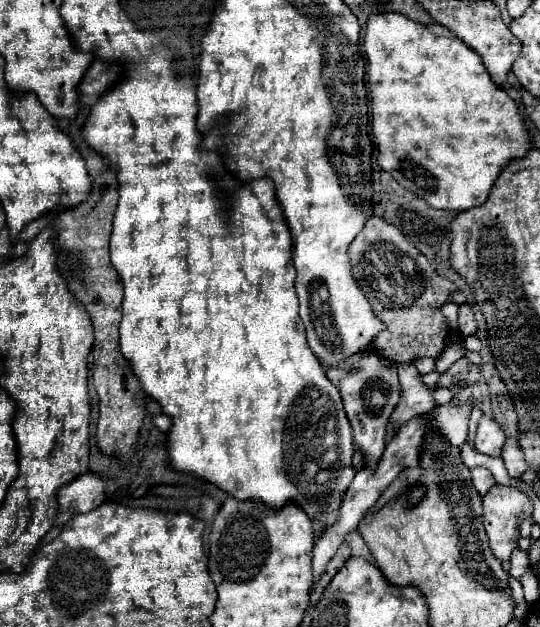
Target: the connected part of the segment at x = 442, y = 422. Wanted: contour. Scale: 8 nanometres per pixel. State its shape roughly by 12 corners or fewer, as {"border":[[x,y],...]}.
{"border":[[470,389],[454,393],[452,405],[436,407],[438,431],[462,445],[468,435]]}

